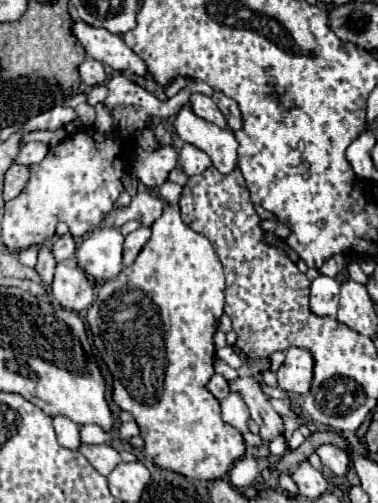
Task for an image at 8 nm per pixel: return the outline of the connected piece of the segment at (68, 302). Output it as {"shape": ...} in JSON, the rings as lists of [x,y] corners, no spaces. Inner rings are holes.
{"shape":[[[73,261],[57,263],[51,293],[61,303],[61,307],[71,309],[71,311],[83,311],[95,299],[93,287],[91,287],[85,271],[81,267],[77,267]]]}

